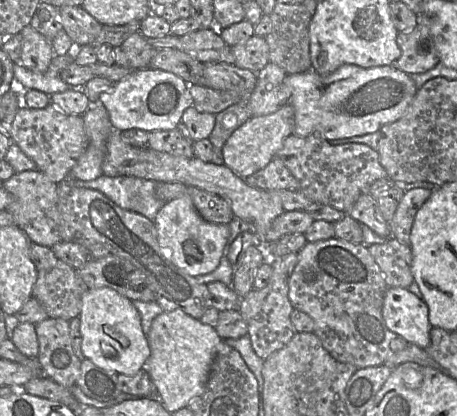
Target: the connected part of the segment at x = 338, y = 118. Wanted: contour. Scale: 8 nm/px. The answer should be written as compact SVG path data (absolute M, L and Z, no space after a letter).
M344 64L327 76L320 76L310 69L304 73L289 74L288 86L288 104L294 110L293 135L321 135L326 140L363 136L380 131L383 126L397 121L404 115L418 91L411 76L395 65L362 68L354 64Z

